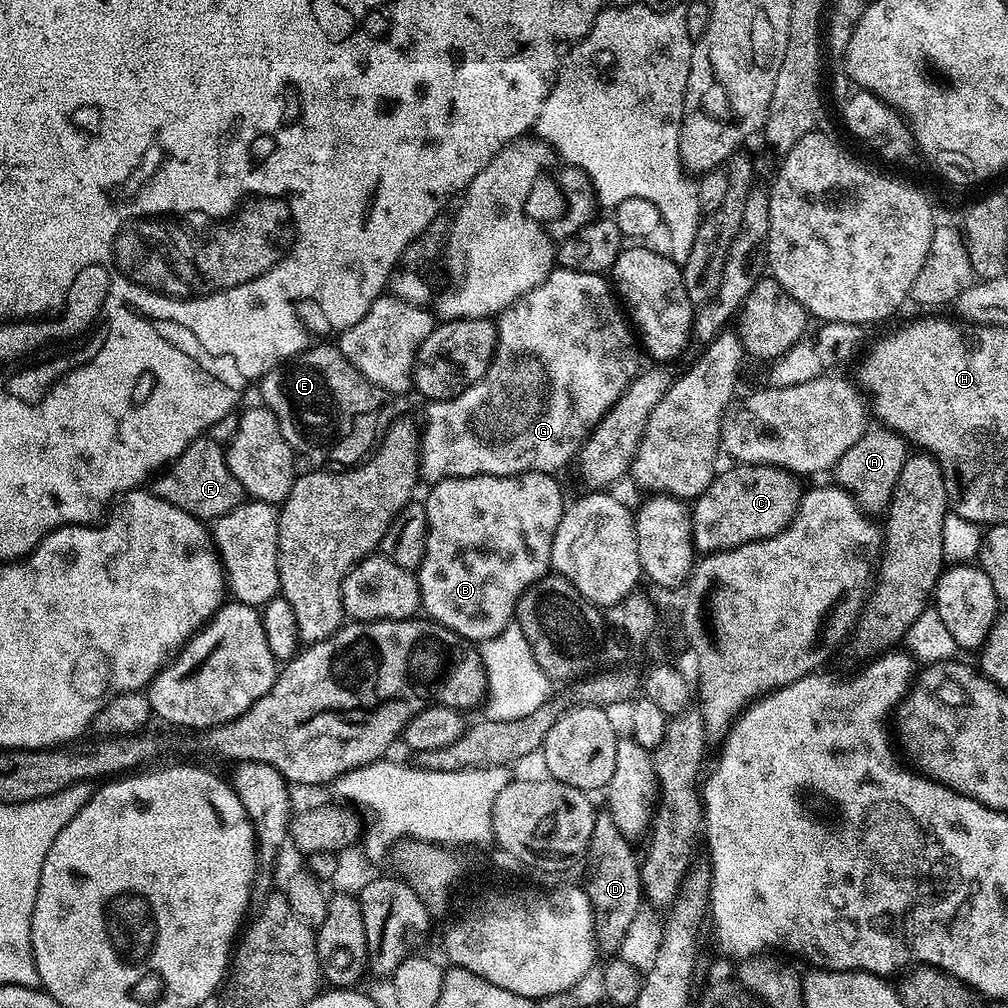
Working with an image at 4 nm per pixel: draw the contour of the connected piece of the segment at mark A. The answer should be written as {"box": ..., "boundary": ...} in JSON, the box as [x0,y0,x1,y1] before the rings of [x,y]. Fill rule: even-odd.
{"box":[834,426,909,518],"boundary":[[[876,426],[873,432],[872,429],[865,431],[864,436],[858,438],[858,442],[854,442],[854,446],[850,446],[850,450],[846,450],[846,454],[842,454],[842,458],[838,458],[834,469],[834,475],[836,475],[835,483],[852,497],[856,507],[862,513],[876,518],[874,516],[878,515],[879,512],[881,515],[887,509],[890,501],[892,501],[894,486],[898,482],[898,474],[902,474],[902,466],[908,461],[909,455],[909,445],[901,440],[895,432],[891,432],[883,426]]]}

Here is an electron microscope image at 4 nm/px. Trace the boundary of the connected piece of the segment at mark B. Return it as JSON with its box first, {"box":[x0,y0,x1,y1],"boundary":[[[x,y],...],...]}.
{"box":[418,476,540,642],"boundary":[[[459,476],[449,480],[438,480],[431,485],[428,500],[423,501],[428,519],[428,537],[424,561],[418,569],[420,581],[420,602],[423,611],[442,626],[457,632],[463,640],[483,642],[494,638],[509,624],[513,623],[516,615],[516,603],[520,601],[521,594],[532,584],[540,580],[536,576],[524,576],[524,480],[515,480],[513,476]]]}

